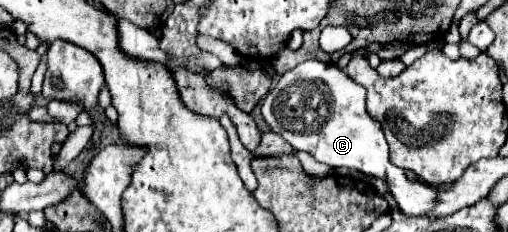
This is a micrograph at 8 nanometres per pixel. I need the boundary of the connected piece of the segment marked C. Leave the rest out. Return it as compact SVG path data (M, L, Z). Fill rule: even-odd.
M306 60L280 76L280 80L264 98L262 116L272 132L280 134L296 150L310 152L318 162L324 162L330 168L356 168L364 174L386 180L394 200L406 216L424 216L436 206L442 190L418 180L408 180L404 170L388 160L388 144L384 132L366 112L366 90L350 80L336 64ZM312 104L326 104L328 108L328 118L314 132Z

